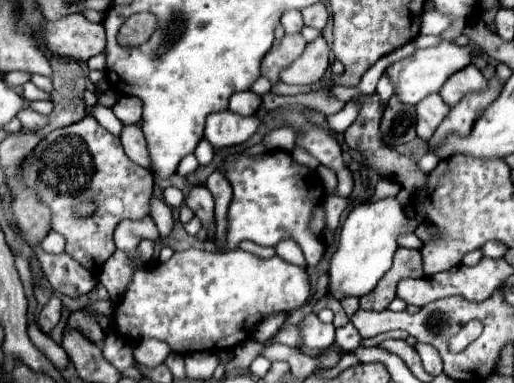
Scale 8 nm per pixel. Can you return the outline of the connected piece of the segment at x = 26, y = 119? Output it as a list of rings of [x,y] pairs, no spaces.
[[[26,107],[24,111],[20,111],[18,119],[22,121],[24,129],[30,129],[30,131],[38,131],[40,127],[46,127],[48,125],[48,115],[40,115],[40,113],[32,111],[30,107]]]

